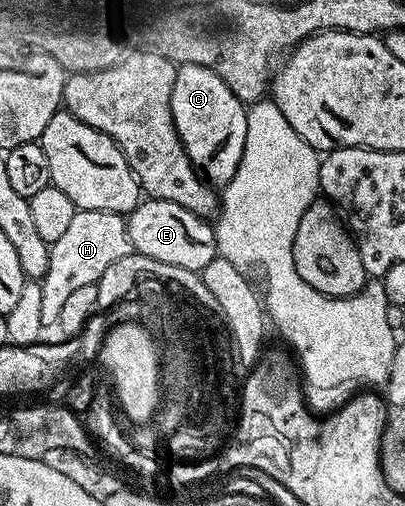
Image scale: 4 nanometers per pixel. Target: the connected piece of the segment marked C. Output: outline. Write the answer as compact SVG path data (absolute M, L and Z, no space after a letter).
M199 64L177 66L175 84L171 88L171 116L191 164L214 187L224 188L239 168L247 141L246 109L246 103L240 102L211 68Z

